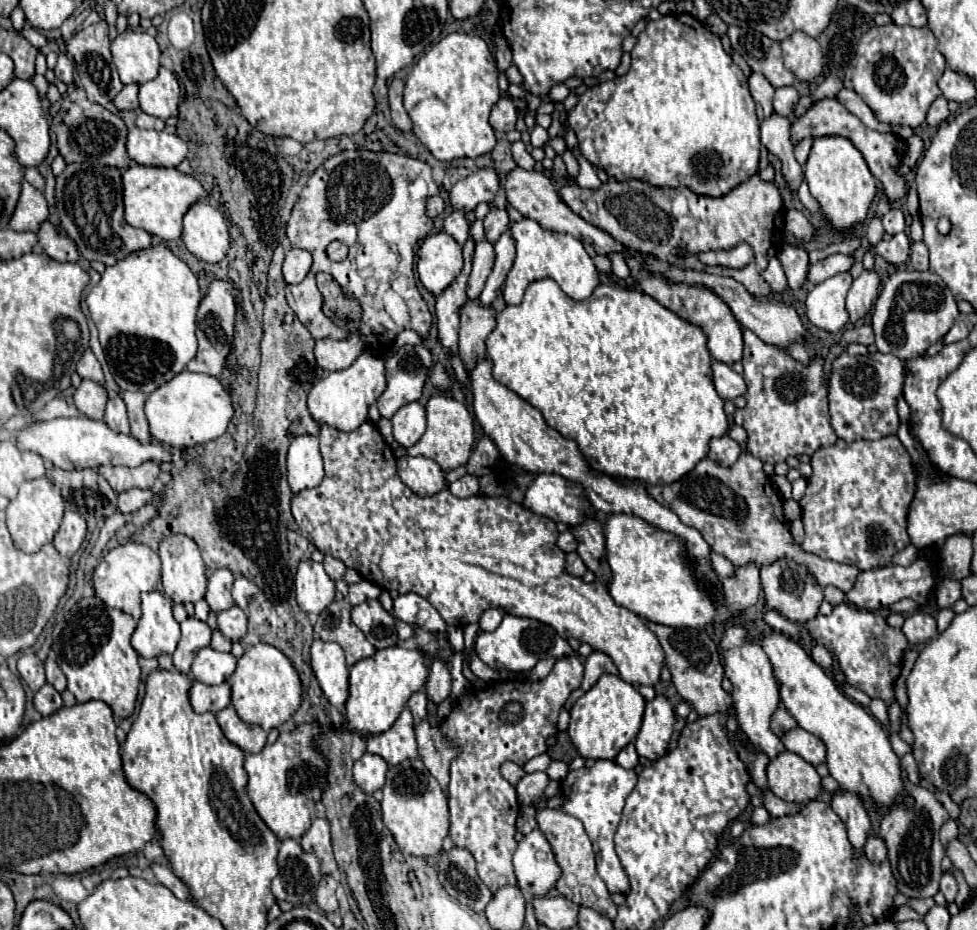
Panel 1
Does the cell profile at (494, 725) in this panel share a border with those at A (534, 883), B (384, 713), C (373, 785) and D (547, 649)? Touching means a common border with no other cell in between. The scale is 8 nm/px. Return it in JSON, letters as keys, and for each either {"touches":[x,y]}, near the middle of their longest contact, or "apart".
{"A":{"touches":[513,865]},"B":"apart","C":"apart","D":{"touches":[565,656]}}

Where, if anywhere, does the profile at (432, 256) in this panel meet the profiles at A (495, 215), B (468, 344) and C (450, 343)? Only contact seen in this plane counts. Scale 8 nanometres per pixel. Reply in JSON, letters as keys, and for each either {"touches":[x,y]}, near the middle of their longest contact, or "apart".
{"A":"apart","B":"apart","C":{"touches":[460,271]}}

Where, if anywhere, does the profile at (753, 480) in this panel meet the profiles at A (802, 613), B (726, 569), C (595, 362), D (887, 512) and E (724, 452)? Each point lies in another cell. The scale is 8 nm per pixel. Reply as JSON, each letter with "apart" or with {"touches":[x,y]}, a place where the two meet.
{"A":{"touches":[800,564]},"B":{"touches":[725,558]},"C":{"touches":[680,477]},"D":{"touches":[829,559]},"E":{"touches":[724,464]}}

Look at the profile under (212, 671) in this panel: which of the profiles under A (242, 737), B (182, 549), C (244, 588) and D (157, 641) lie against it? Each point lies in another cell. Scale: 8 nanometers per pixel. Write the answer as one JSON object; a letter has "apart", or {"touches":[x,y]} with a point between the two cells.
{"A":"apart","B":"apart","C":"apart","D":"apart"}

